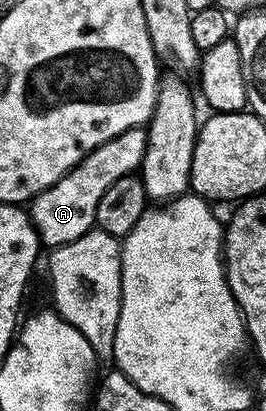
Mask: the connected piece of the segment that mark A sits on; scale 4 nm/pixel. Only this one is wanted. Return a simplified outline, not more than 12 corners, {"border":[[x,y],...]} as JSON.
{"border":[[144,127],[91,150],[27,211],[52,250],[94,231],[99,198],[140,169]]}

